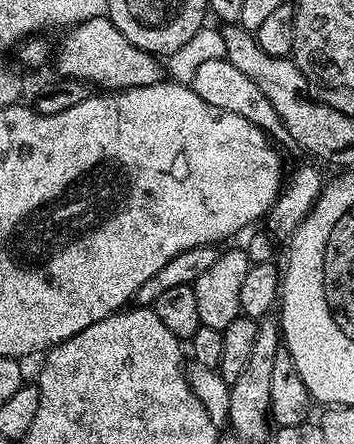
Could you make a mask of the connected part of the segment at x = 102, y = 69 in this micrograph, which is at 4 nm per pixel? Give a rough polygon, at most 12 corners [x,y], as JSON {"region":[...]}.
{"region":[[107,16],[77,23],[54,63],[106,91],[152,86],[159,60]]}

